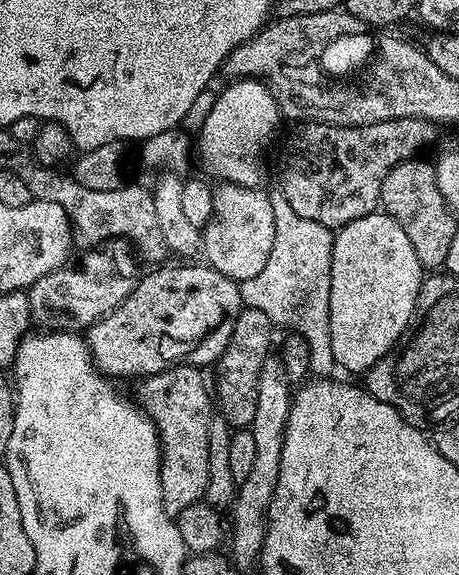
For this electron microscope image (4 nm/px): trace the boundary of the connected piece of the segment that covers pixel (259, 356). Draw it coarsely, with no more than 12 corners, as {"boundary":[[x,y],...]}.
{"boundary":[[243,307],[213,369],[216,412],[231,429],[256,418],[271,355],[264,310]]}

